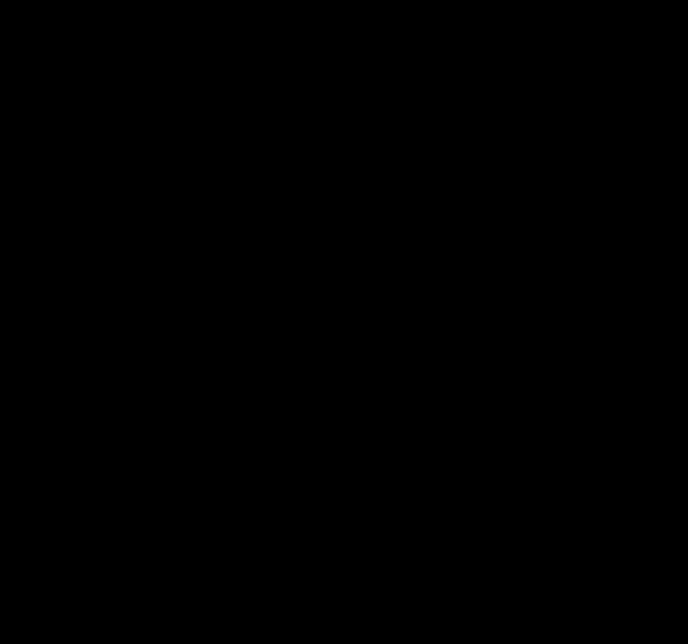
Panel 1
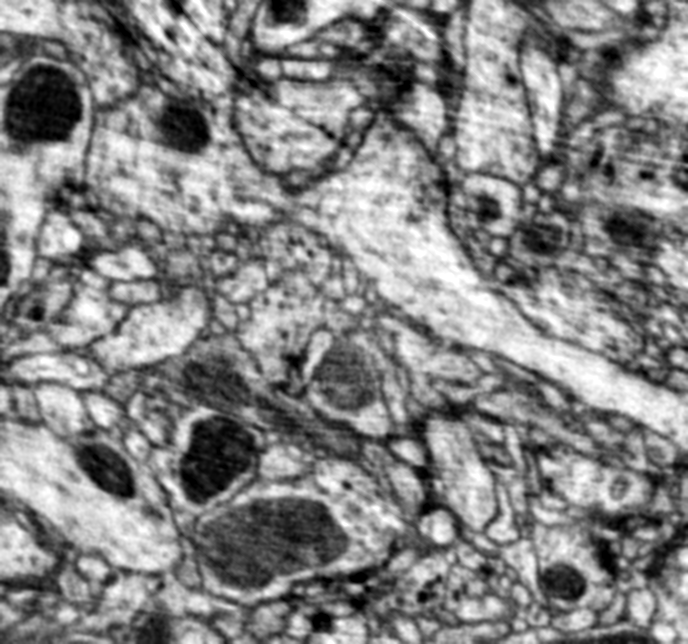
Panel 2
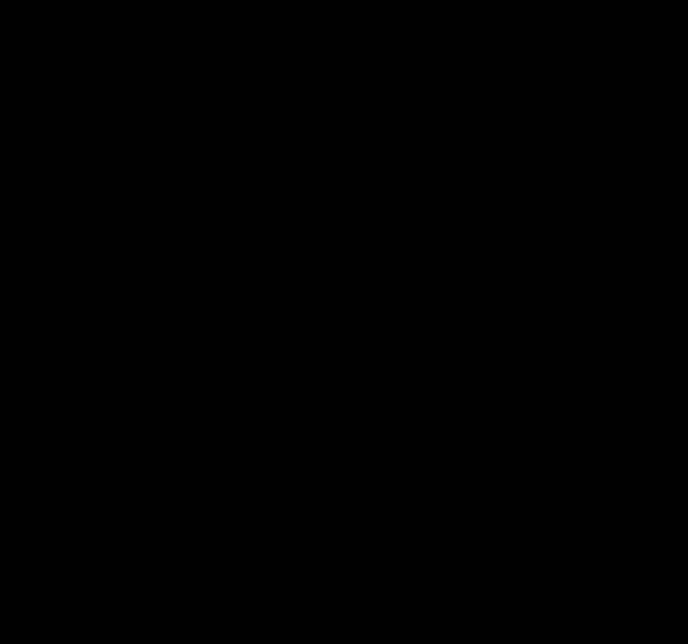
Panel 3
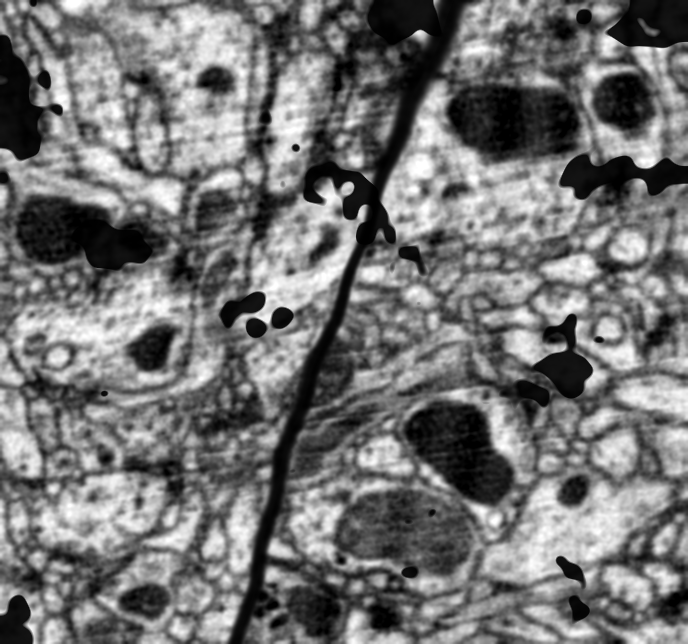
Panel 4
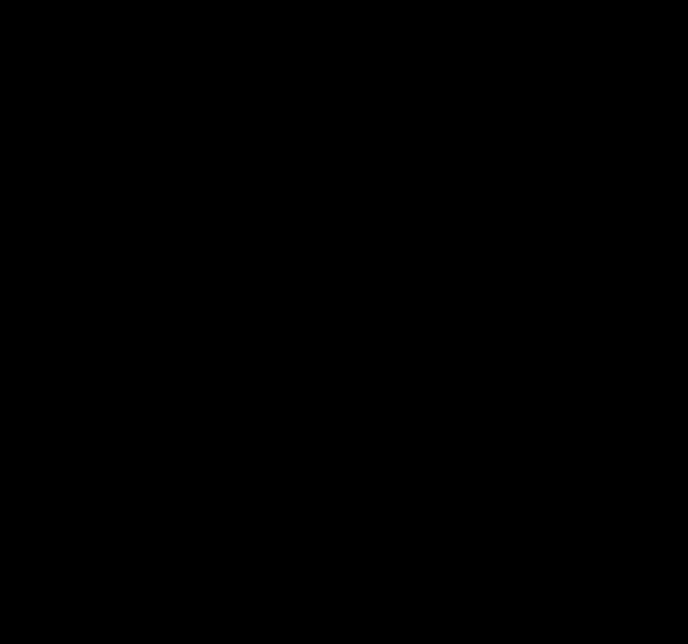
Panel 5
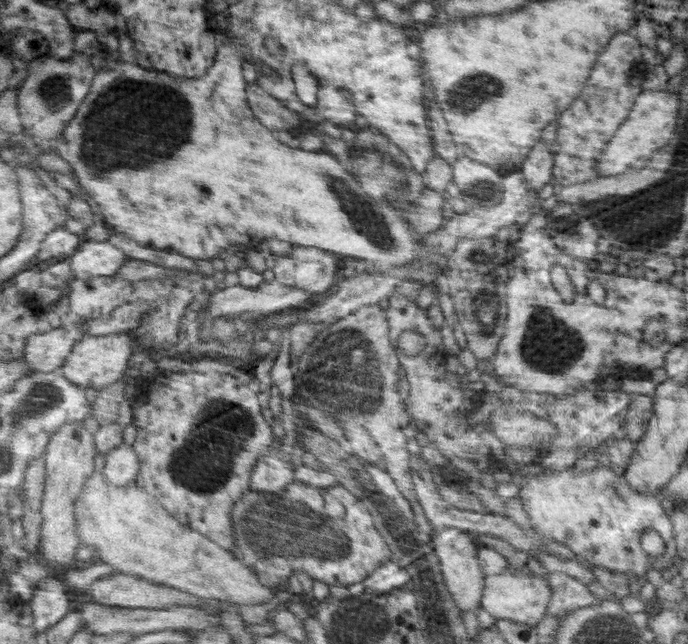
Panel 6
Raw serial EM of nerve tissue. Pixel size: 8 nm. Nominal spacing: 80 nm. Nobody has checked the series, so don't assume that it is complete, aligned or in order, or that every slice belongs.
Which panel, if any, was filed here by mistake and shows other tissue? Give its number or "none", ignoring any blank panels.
none

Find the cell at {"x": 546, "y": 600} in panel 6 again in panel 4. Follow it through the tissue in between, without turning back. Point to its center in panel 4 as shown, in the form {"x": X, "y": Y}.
{"x": 194, "y": 594}

